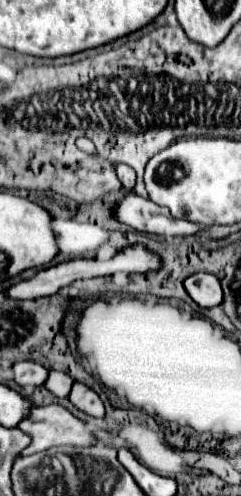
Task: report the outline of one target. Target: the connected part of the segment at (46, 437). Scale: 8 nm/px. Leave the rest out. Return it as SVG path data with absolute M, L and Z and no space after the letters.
M61 405L33 407L29 415L17 425L17 429L31 437L31 443L27 449L21 451L21 457L41 453L59 445L85 447L97 443L85 423L73 417Z

